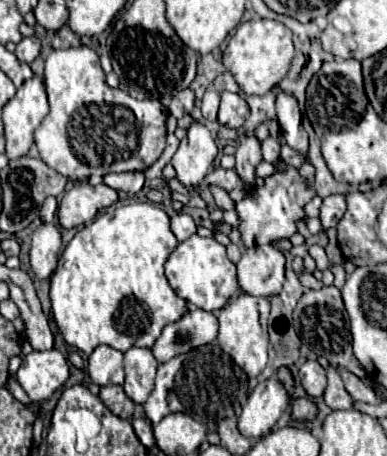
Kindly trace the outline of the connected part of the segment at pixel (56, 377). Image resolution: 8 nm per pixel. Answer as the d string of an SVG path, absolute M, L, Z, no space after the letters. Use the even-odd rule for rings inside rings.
M56 349L32 351L22 357L16 379L32 401L42 403L68 381L68 361Z

